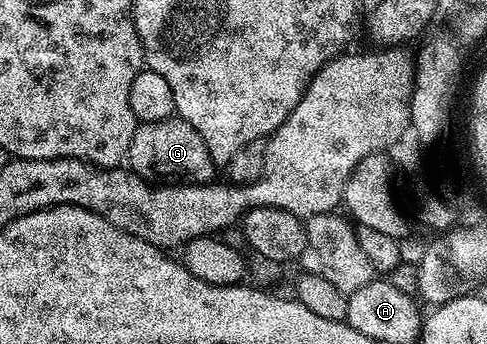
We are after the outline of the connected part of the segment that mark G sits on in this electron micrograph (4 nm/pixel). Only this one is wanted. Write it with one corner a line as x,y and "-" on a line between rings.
179,116
135,125
128,166
133,173
151,184
205,186
215,181
216,165
209,148
196,128

